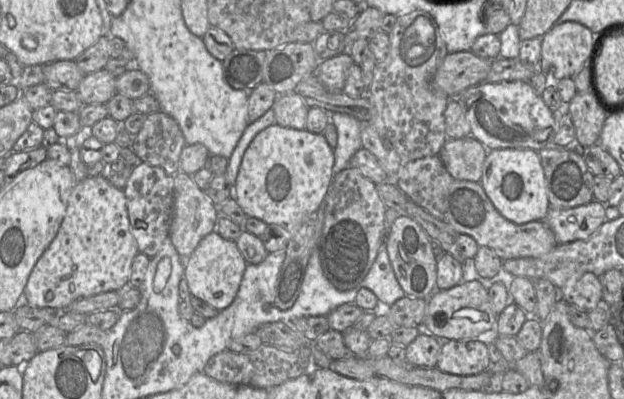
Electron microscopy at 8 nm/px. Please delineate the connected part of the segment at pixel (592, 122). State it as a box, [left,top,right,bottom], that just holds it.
[569,92,608,148]

